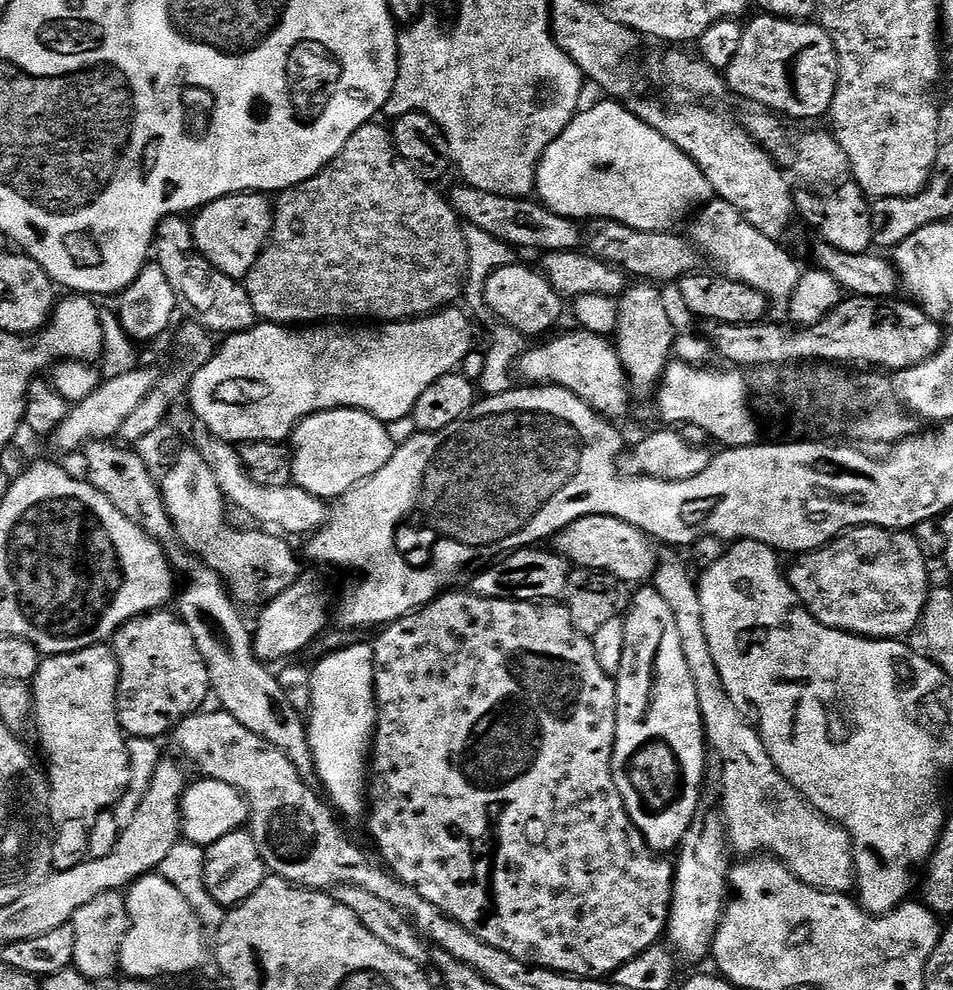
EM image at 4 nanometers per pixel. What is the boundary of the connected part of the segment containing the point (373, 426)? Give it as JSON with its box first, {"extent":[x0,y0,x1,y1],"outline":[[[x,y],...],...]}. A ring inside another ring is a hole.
{"extent":[290,408,394,502],"outline":[[[335,408],[307,416],[290,437],[292,479],[297,488],[329,502],[369,480],[394,451],[394,438],[383,420],[358,408]]]}

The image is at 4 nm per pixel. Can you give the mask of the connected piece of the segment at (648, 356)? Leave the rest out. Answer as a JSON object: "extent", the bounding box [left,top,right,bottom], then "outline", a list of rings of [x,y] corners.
{"extent":[614,282,678,397],"outline":[[[636,282],[625,288],[616,300],[618,322],[614,333],[614,347],[624,367],[624,375],[631,389],[640,396],[651,397],[660,387],[660,379],[674,356],[678,331],[672,325],[668,304],[659,287],[651,282]]]}

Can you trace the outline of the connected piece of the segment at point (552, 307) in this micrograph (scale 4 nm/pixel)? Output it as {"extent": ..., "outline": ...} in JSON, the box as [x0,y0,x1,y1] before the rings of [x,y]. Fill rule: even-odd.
{"extent":[484,262,566,337],"outline":[[[522,262],[506,265],[490,274],[485,284],[484,303],[487,311],[497,316],[497,321],[516,328],[527,337],[536,336],[542,332],[551,333],[560,315],[565,315],[566,300],[559,296],[554,286],[544,275],[543,271],[527,268]]]}

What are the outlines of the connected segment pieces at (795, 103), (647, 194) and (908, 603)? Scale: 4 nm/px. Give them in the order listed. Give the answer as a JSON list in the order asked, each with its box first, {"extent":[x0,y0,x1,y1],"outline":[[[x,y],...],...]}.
[{"extent":[726,14,840,120],"outline":[[[767,14],[756,15],[760,16],[744,24],[742,47],[726,70],[727,91],[756,104],[752,106],[759,106],[784,118],[793,116],[796,120],[816,120],[819,116],[827,117],[832,110],[836,88],[840,85],[840,59],[831,34],[816,22],[785,20],[782,16]]]},{"extent":[536,100,713,232],"outline":[[[605,100],[583,109],[543,152],[536,171],[539,201],[554,213],[572,220],[605,219],[620,221],[631,229],[667,232],[677,229],[688,214],[711,203],[713,187],[694,161],[664,135],[642,122],[629,107],[616,100]]]},{"extent":[786,528,930,640],"outline":[[[850,528],[829,544],[793,560],[792,569],[786,572],[788,584],[822,626],[874,640],[898,640],[921,627],[930,591],[930,560],[911,531]]]}]

